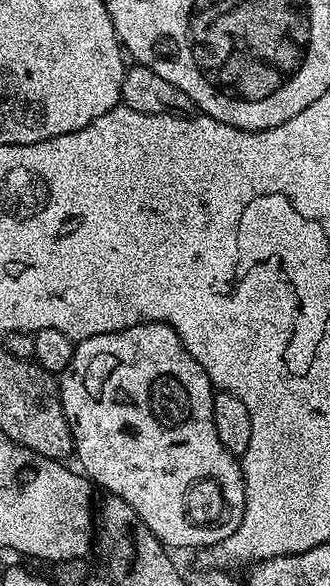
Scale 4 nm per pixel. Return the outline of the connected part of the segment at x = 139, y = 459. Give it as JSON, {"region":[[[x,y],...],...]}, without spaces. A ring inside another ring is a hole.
{"region":[[[143,322],[125,328],[119,332],[109,332],[108,334],[96,334],[87,340],[77,341],[72,362],[60,374],[58,393],[62,399],[62,413],[66,416],[66,421],[70,427],[70,433],[74,439],[74,456],[82,463],[81,471],[95,485],[103,488],[103,493],[119,496],[136,514],[142,519],[142,524],[156,534],[156,538],[161,544],[166,545],[167,549],[174,548],[213,548],[214,545],[227,540],[230,535],[240,526],[240,518],[244,518],[244,506],[246,505],[246,487],[242,477],[242,465],[220,442],[216,435],[216,422],[212,422],[212,406],[214,405],[215,387],[210,383],[208,374],[188,354],[188,350],[182,345],[182,339],[176,334],[174,328],[167,324],[157,322]]]}

